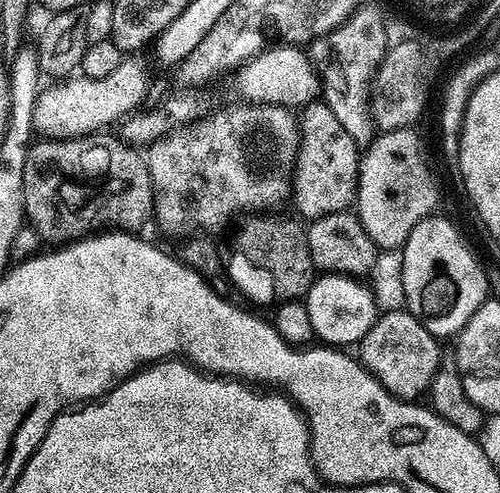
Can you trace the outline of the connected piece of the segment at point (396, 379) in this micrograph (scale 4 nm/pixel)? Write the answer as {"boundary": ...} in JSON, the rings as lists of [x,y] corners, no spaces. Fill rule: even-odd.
{"boundary":[[[408,309],[400,310],[389,311],[386,315],[385,312],[378,314],[377,320],[371,325],[371,329],[367,329],[367,333],[361,338],[359,361],[381,382],[383,389],[391,392],[394,399],[417,401],[429,390],[431,381],[437,372],[437,367],[441,364],[443,348],[437,344],[440,343],[438,336],[432,335]]]}

